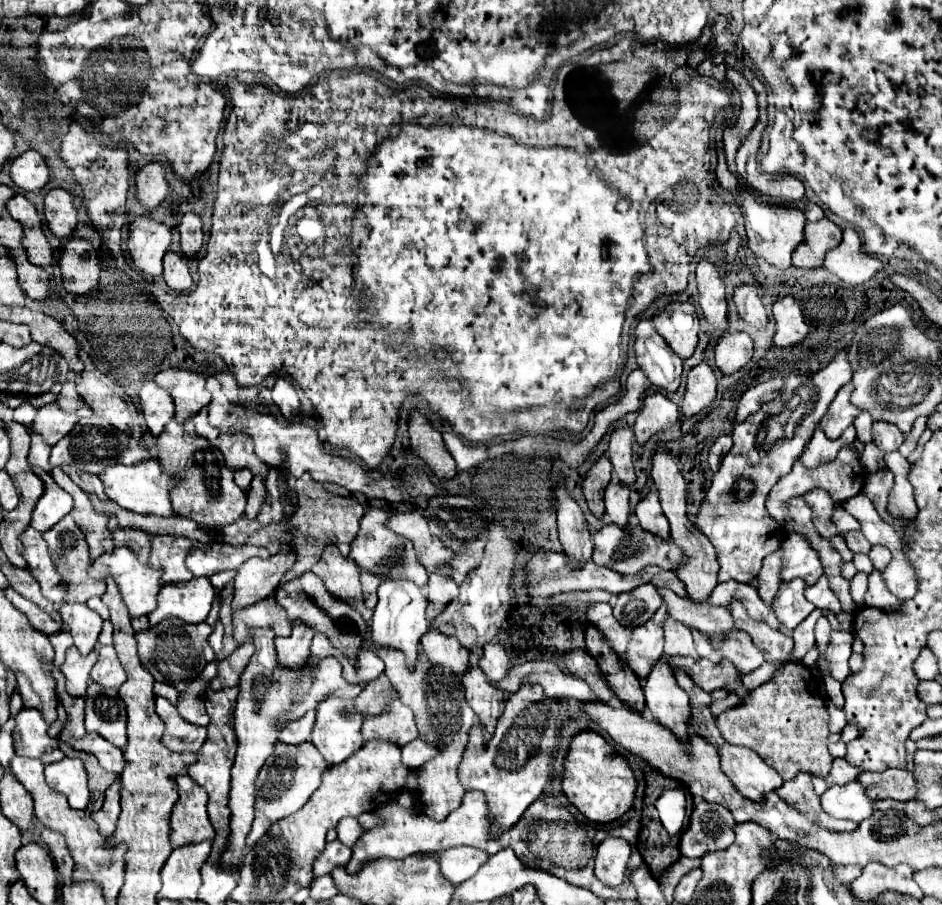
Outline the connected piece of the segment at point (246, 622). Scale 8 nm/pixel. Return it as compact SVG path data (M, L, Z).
M272 595L234 613L234 639L243 644L250 637L249 630L259 626L276 629L278 637L292 633L292 623L286 617L286 611L274 601Z

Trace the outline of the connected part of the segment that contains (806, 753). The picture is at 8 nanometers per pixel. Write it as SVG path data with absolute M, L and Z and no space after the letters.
M784 663L778 667L768 683L752 691L752 699L718 715L716 723L728 743L754 749L784 781L794 779L800 771L818 777L826 777L830 771L832 755L828 753L826 701L820 695L812 669L802 663Z

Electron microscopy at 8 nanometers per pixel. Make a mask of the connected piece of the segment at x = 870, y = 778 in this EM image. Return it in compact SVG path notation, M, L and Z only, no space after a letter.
M886 769L882 773L864 771L858 777L858 783L868 791L868 797L872 801L878 799L910 801L916 795L916 779L906 769Z

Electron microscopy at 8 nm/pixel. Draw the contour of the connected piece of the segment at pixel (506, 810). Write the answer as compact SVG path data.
M524 683L518 693L508 697L506 709L498 717L494 737L490 739L490 743L486 747L484 747L484 727L474 725L470 729L470 739L468 739L466 751L462 755L462 761L458 765L458 777L460 777L460 783L466 791L478 789L486 795L488 817L492 817L492 833L494 835L500 835L502 831L514 827L518 823L518 819L522 817L522 813L530 807L530 803L536 797L540 797L544 787L548 785L550 771L552 771L552 749L558 741L556 729L558 729L556 703L542 699L542 689L538 685L528 685L528 683Z

